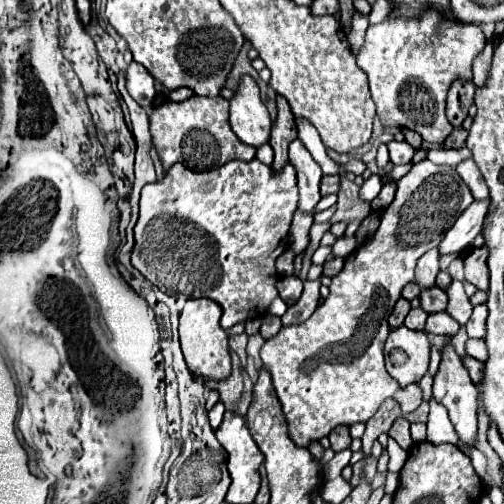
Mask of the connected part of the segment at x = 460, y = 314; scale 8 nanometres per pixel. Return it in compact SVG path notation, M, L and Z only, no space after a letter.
M453 281L447 287L447 295L449 295L449 305L447 305L447 313L461 325L465 325L471 317L473 305L469 303L469 297L463 291L463 285L459 281Z

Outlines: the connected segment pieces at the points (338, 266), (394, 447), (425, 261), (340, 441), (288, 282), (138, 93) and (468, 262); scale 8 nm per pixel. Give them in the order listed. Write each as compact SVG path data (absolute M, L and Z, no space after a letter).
M333 257L333 259L325 261L325 265L323 265L323 275L327 275L327 277L339 275L339 271L343 269L343 261L345 261L345 259L341 259L341 257Z
M389 437L389 441L387 441L387 453L389 453L389 471L399 473L401 467L405 465L405 461L407 461L407 451L401 449L399 443L393 437Z
M431 249L419 257L415 267L415 281L421 291L435 287L435 277L439 273L439 251Z
M345 425L341 427L335 427L331 433L329 433L329 441L331 441L331 449L333 451L343 451L351 445L351 435L349 435L349 429Z
M281 277L279 281L279 297L283 301L297 301L301 297L301 291L303 291L303 283L299 277Z
M131 63L127 67L127 89L129 95L141 105L141 107L151 107L155 99L155 79L147 73L145 67L139 63Z
M479 247L465 259L465 279L473 283L479 291L489 289L489 269L487 269L487 249Z

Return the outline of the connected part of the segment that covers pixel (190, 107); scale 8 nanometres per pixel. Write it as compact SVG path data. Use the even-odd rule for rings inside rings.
M193 95L181 103L165 101L151 109L149 129L165 171L169 171L169 167L173 167L175 163L183 163L191 171L209 171L233 159L251 161L255 157L255 149L241 143L237 135L233 135L233 129L229 127L229 101L219 95Z

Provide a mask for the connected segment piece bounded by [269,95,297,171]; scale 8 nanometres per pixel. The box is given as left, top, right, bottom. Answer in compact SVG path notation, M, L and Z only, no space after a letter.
M277 95L277 109L279 109L279 115L273 121L271 137L269 137L269 145L275 151L275 161L273 161L275 171L279 171L287 163L287 147L293 139L297 139L297 127L295 127L291 107L281 95Z

